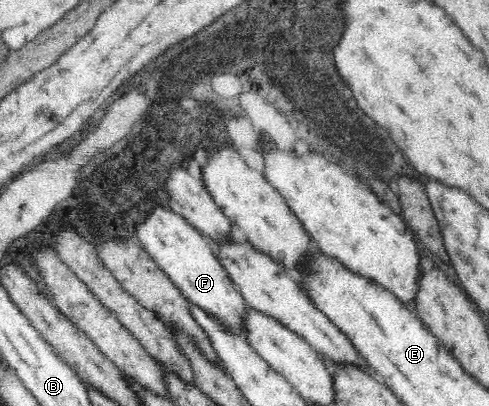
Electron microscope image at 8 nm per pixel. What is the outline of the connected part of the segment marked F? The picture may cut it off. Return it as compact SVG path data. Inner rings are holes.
M160 205L145 211L140 223L134 225L134 235L151 259L181 291L188 304L194 305L212 320L216 320L226 334L247 337L246 321L251 308L230 279L226 268L219 262L218 254L207 238L174 209L166 209Z

